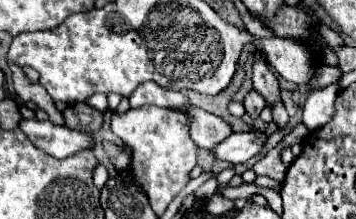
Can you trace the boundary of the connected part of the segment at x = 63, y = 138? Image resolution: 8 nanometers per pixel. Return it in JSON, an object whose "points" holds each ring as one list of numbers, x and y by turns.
{"points":[[22,119,20,129,26,137,42,151,56,159,70,157,78,151,92,149,94,139,84,131,72,131,68,127,54,125,52,121,38,121,38,119]]}

